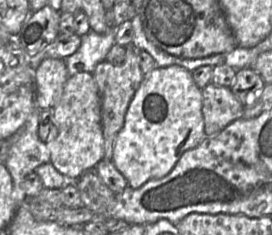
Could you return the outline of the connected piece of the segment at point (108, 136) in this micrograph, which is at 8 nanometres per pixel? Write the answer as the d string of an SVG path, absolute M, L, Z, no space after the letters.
M127 46L126 57L122 64L113 65L110 62L102 61L97 64L92 75L101 97L101 117L105 148L104 159L113 162L112 158L117 135L124 125L129 104L144 78L137 56L137 49L133 46Z

